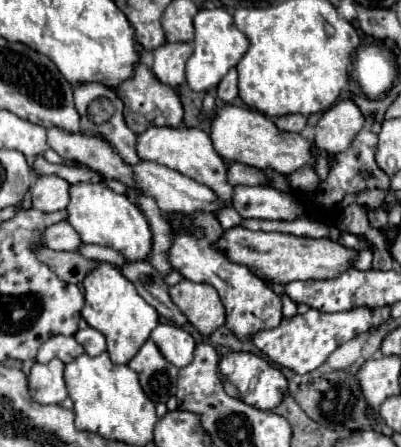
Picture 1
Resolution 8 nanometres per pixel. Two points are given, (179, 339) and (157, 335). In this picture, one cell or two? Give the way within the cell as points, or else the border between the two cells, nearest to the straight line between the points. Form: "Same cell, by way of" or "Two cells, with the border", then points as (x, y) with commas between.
Same cell, by way of (179, 335)

